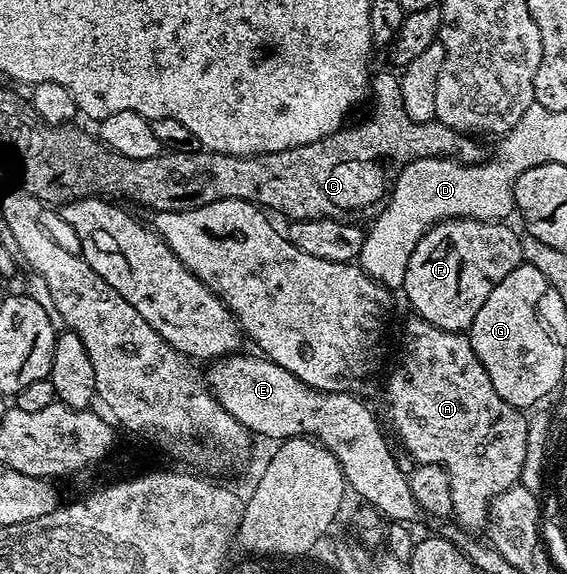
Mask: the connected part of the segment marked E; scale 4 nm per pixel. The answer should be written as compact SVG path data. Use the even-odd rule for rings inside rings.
M244 353L230 354L227 357L218 358L210 364L210 371L206 372L206 384L213 393L213 397L220 403L228 414L232 415L233 418L238 419L239 423L243 423L245 429L247 429L252 434L257 434L267 437L269 439L275 439L274 441L283 442L289 440L290 437L307 437L314 441L318 441L320 445L324 447L327 451L331 451L331 455L335 455L335 459L339 463L339 467L343 471L345 476L345 484L350 490L353 489L358 493L359 496L365 500L364 504L370 509L376 509L378 513L381 514L382 518L389 523L413 523L416 517L419 517L419 510L417 504L415 503L415 495L411 495L411 483L409 482L406 470L403 468L401 470L401 465L397 462L397 457L393 454L393 449L389 446L390 438L387 436L385 438L385 433L381 430L381 425L377 422L377 417L360 401L359 398L353 397L352 392L346 391L343 393L320 393L317 389L313 389L307 383L303 383L295 375L291 375L291 371L287 371L283 367L279 367L269 358L261 355L256 355L253 357L251 355L243 355Z

